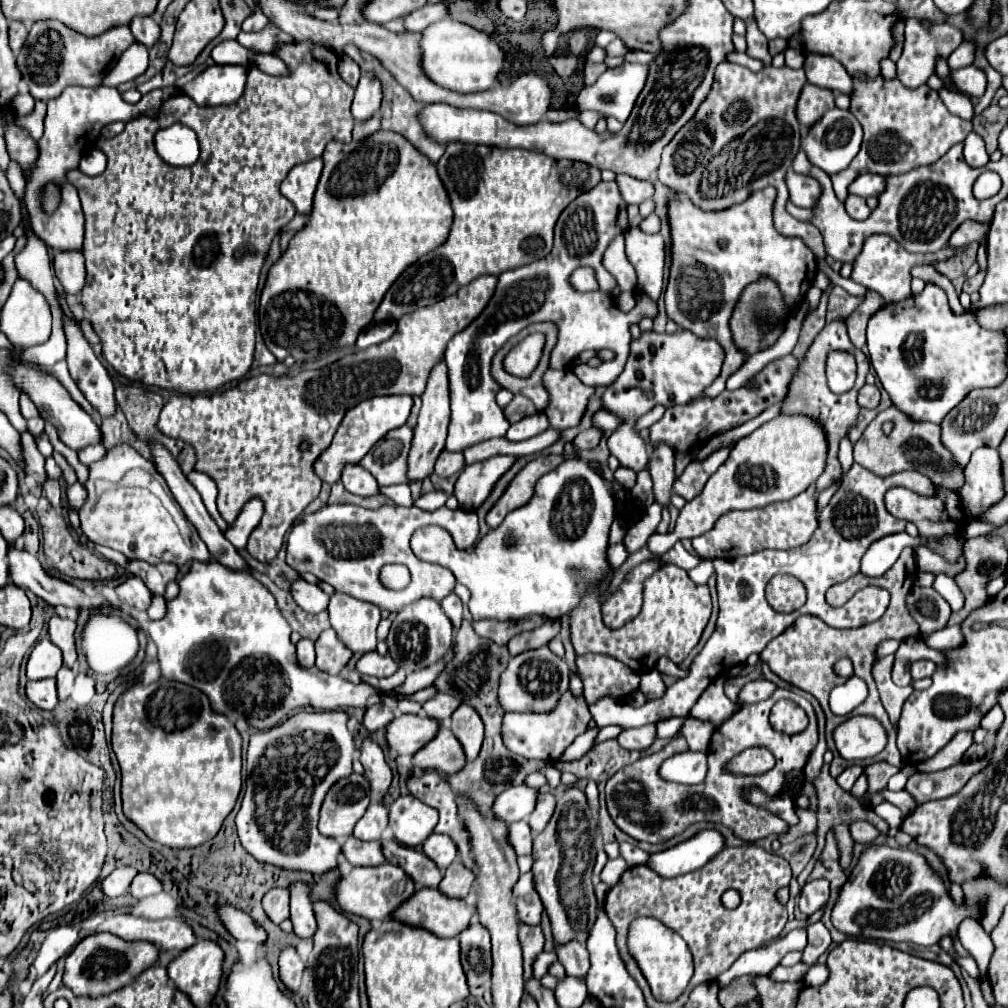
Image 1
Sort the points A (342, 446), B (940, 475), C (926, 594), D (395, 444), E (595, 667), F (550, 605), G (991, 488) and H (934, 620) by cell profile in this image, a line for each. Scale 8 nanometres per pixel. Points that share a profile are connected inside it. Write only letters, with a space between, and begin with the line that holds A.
A
B
C H
D
E
F
G

